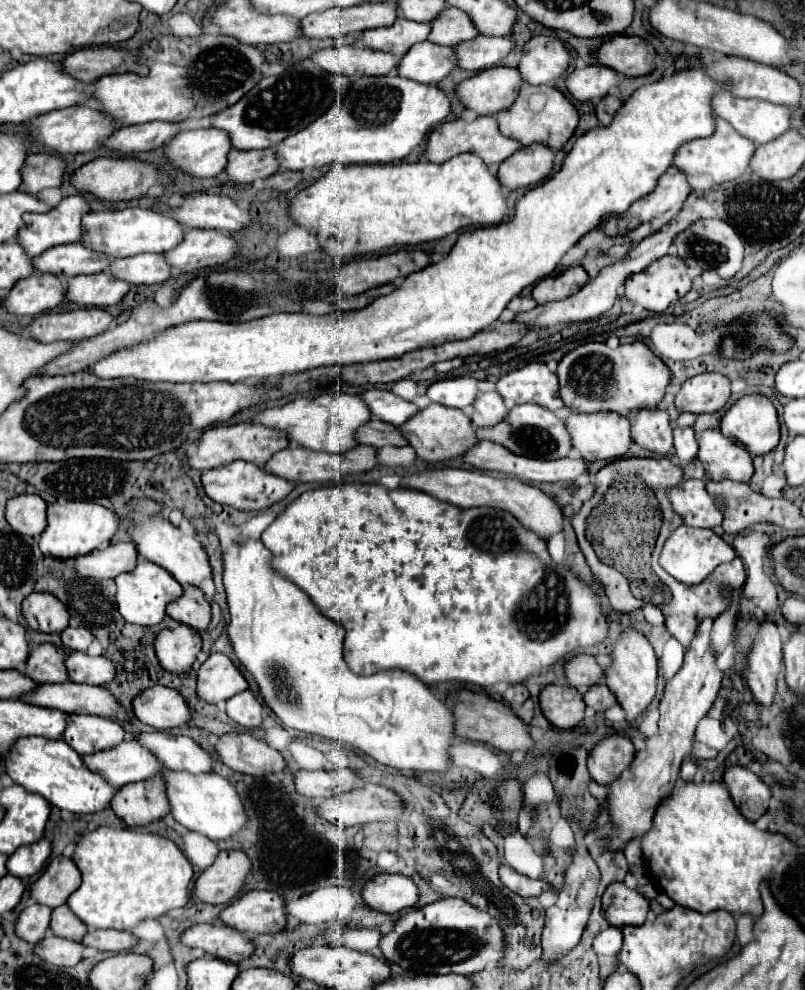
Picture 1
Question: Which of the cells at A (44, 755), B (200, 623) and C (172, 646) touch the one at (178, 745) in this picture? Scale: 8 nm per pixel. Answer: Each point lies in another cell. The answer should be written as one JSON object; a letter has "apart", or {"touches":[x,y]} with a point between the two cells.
{"A":"apart","B":"apart","C":"apart"}

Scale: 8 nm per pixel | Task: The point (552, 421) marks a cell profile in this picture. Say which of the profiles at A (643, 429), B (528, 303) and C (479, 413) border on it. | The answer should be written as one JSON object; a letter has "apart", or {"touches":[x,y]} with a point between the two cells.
{"A":"apart","B":"apart","C":{"touches":[496,422]}}

